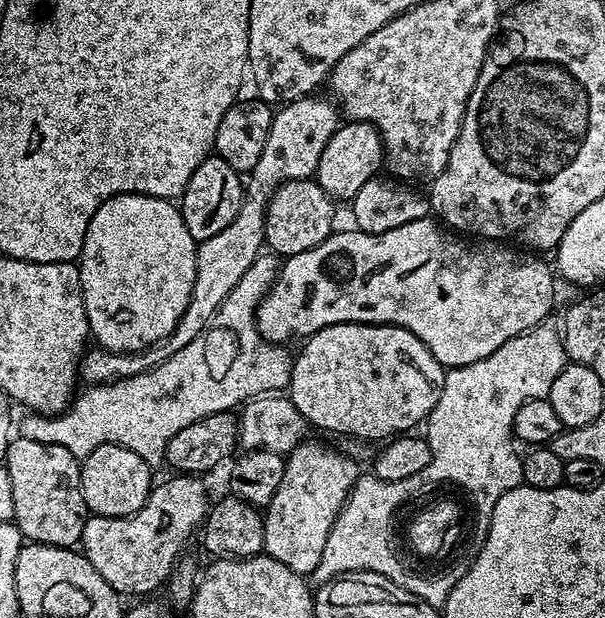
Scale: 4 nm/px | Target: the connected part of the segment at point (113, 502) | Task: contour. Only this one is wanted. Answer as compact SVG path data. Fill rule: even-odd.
M114 444L94 448L94 452L90 452L90 456L80 463L80 487L84 503L92 514L129 518L138 512L138 508L142 508L142 504L146 504L148 493L154 485L152 474L153 467L148 466L138 452L130 452L130 448Z

